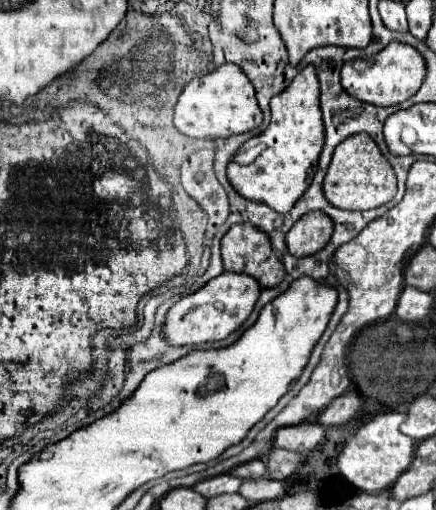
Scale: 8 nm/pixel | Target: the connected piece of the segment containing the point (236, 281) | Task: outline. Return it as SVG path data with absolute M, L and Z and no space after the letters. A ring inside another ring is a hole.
M235 272L219 274L219 278L213 278L197 292L183 296L167 310L163 324L163 334L167 344L181 348L181 346L197 346L227 338L249 318L259 298L259 292L261 286L257 284L257 280L253 280L247 274L235 274Z

